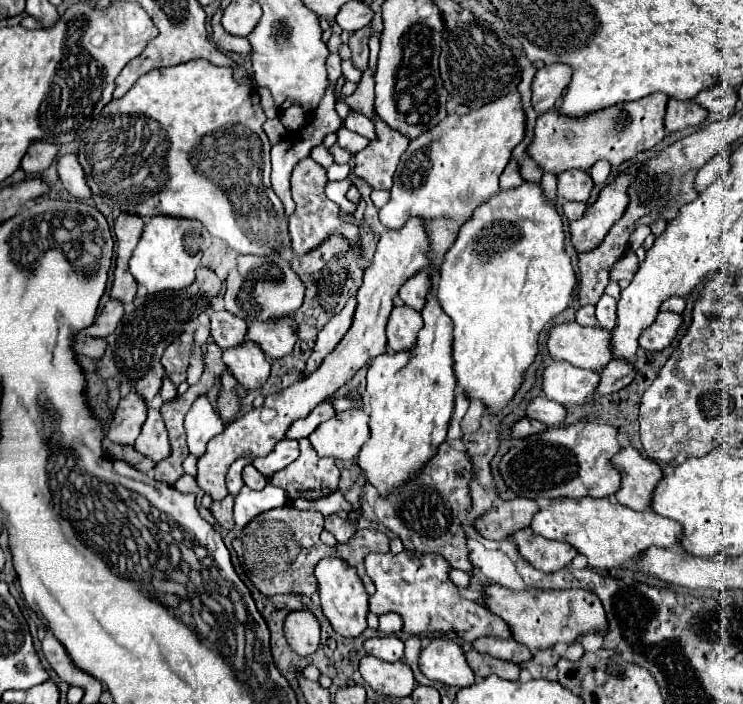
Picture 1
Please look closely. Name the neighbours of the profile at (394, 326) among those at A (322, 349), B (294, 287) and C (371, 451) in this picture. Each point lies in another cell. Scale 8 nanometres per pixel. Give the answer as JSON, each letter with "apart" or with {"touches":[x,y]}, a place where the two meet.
{"A":"apart","B":"apart","C":{"touches":[416,337]}}

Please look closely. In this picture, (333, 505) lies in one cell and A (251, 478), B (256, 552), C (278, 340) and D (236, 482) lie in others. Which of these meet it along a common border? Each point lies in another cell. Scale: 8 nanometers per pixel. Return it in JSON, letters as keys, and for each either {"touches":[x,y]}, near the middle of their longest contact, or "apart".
{"A":"apart","B":{"touches":[307,508]},"C":"apart","D":"apart"}

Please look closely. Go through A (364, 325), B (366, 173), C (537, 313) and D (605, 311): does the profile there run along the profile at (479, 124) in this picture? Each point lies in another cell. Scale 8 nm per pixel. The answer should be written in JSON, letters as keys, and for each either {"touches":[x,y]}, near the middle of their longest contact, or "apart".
{"A":{"touches":[425,229]},"B":{"touches":[397,164]},"C":{"touches":[461,226]},"D":"apart"}

